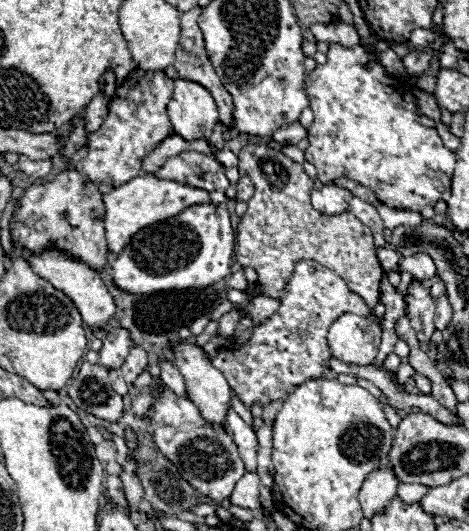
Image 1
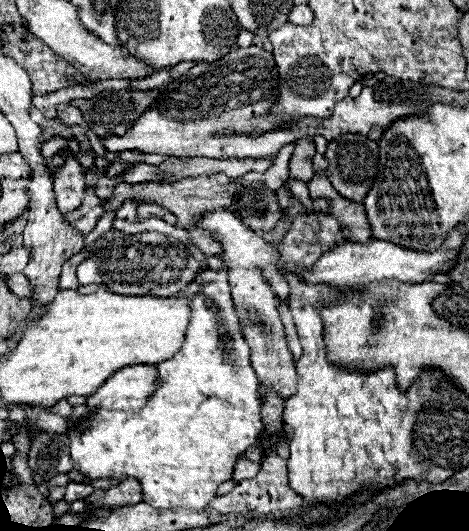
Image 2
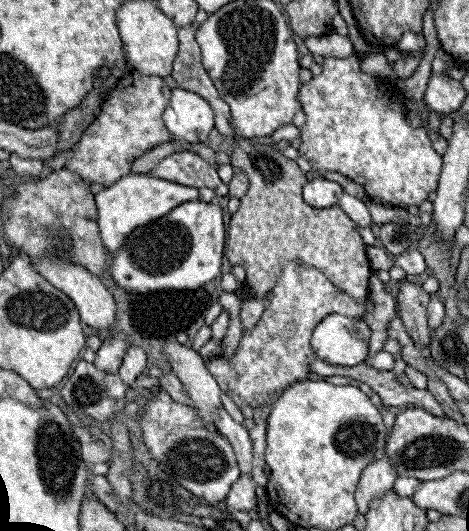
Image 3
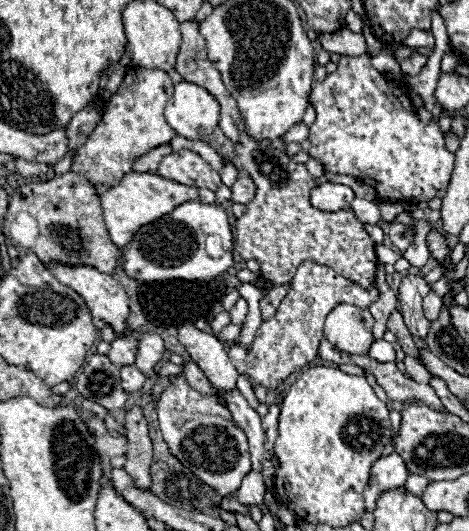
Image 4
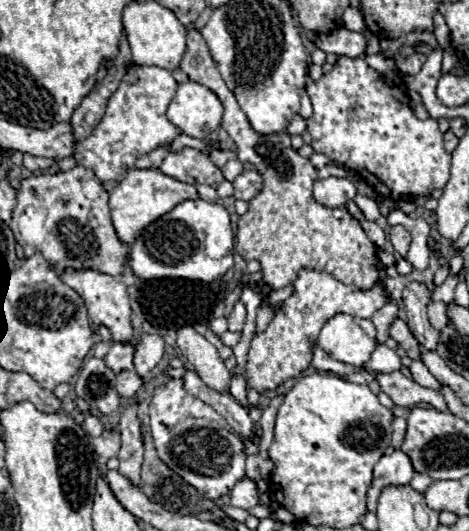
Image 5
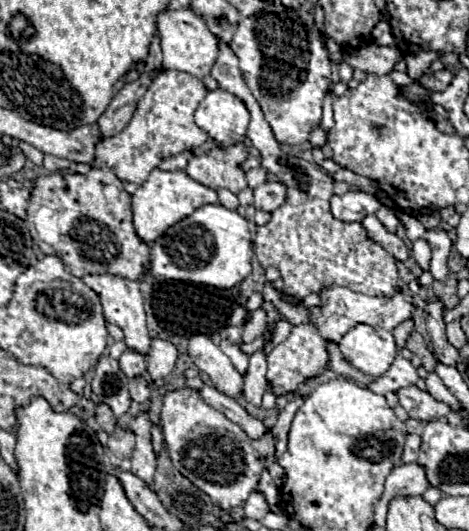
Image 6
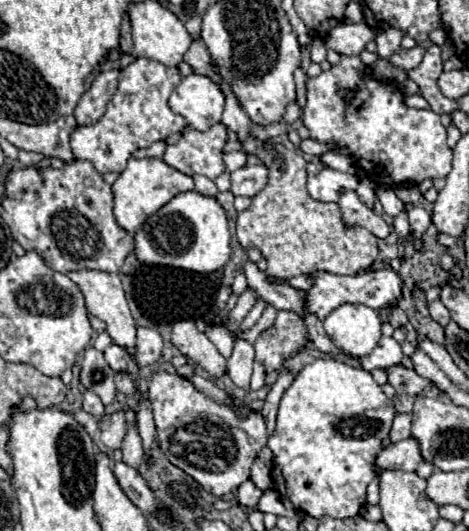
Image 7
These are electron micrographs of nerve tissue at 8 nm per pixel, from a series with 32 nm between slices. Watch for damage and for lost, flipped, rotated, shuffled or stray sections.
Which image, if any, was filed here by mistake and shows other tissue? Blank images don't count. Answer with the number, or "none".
2

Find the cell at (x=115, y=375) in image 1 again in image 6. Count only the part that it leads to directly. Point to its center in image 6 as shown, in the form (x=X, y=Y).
(x=140, y=390)

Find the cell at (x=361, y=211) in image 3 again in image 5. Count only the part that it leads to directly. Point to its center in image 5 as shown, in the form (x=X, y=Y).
(x=370, y=209)

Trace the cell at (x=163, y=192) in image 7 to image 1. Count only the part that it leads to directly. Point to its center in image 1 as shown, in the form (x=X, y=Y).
(x=145, y=201)

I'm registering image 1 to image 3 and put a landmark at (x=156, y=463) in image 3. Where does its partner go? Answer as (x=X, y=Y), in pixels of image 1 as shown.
(x=164, y=462)

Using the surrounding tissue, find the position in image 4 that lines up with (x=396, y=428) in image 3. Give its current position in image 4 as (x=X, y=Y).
(x=402, y=424)

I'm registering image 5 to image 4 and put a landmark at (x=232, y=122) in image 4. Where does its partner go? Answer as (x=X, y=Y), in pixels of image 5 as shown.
(x=233, y=120)

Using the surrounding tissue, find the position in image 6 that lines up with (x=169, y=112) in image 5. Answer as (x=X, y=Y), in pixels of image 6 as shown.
(x=196, y=117)

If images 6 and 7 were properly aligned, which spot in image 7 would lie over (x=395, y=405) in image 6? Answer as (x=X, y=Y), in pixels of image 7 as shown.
(x=382, y=382)

